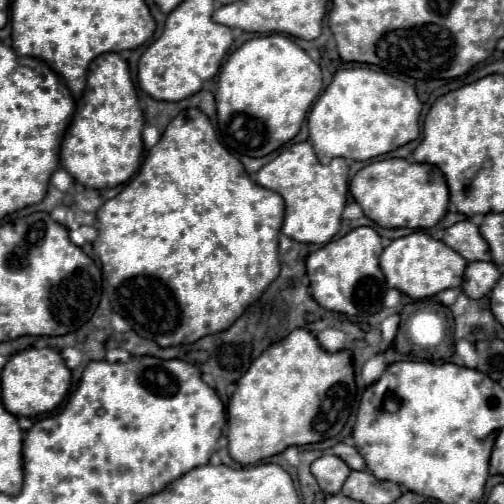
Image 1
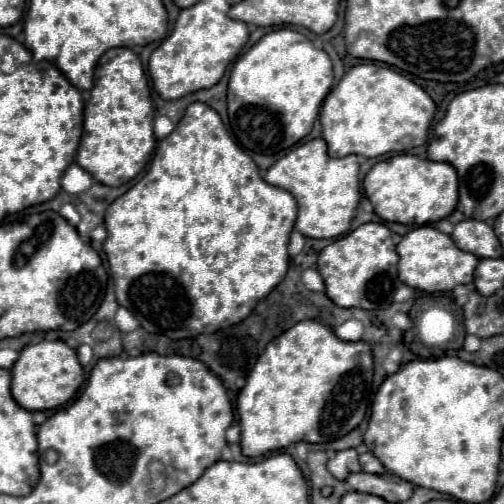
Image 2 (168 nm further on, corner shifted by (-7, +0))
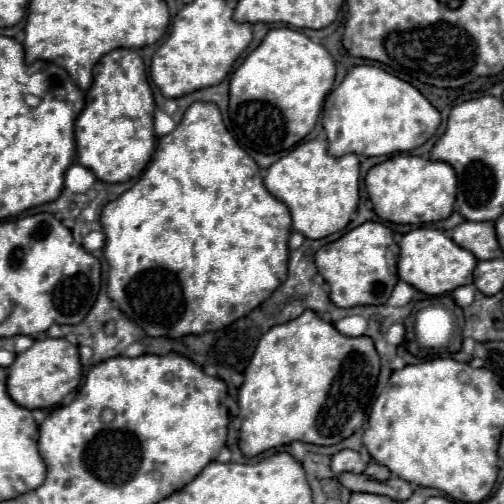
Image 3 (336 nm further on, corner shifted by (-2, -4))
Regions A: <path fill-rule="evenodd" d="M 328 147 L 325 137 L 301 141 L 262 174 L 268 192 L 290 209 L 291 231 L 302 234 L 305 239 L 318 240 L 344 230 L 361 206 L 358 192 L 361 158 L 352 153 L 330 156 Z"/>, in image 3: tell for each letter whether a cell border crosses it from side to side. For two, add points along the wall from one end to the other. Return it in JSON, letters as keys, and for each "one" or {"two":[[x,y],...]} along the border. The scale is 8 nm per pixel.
{"A":"one"}

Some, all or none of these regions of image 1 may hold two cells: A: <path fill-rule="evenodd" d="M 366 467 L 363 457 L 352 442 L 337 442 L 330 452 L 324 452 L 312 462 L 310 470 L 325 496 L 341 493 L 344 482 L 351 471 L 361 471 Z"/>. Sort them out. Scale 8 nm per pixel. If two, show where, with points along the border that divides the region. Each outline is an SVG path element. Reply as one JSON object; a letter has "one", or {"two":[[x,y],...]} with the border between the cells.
{"A":{"two":[[330,452],[337,455],[350,471]]}}

